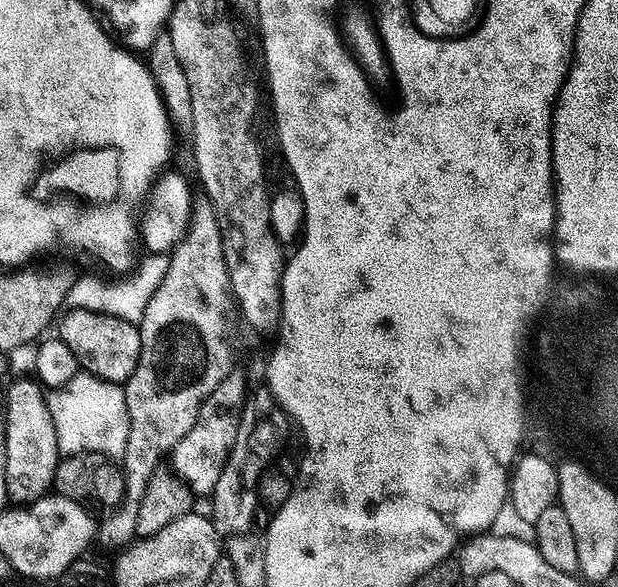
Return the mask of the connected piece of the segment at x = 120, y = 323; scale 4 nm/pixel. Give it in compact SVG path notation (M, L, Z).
M84 308L64 311L58 317L57 328L58 324L58 339L63 340L69 350L73 350L82 371L122 385L131 377L133 370L137 370L137 362L141 358L141 334L138 324L130 324L125 318L117 318L113 314L101 314L97 310Z

